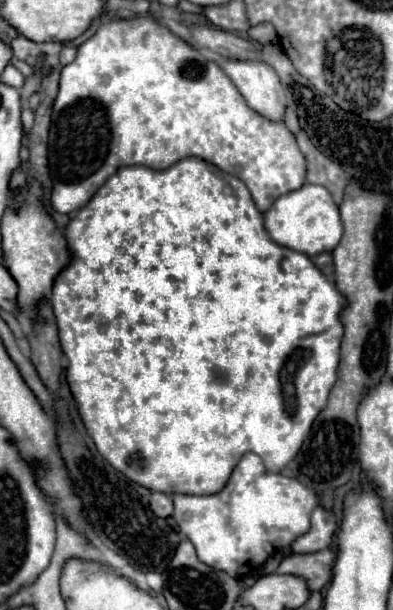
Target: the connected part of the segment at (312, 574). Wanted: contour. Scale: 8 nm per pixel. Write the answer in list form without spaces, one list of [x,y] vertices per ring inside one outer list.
[[[322,550],[314,554],[290,554],[282,560],[276,572],[300,576],[302,580],[306,580],[308,590],[314,592],[314,590],[322,590],[328,584],[332,576],[334,558],[336,558],[336,550]]]

